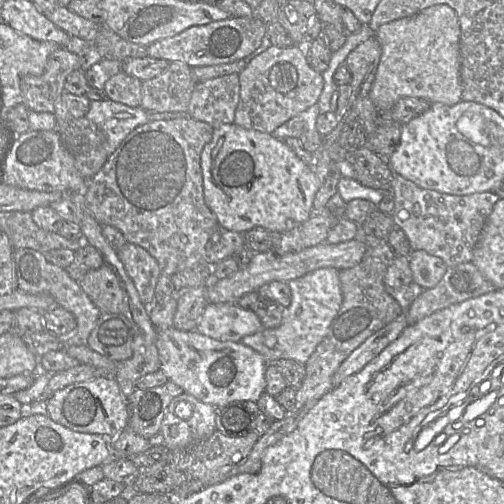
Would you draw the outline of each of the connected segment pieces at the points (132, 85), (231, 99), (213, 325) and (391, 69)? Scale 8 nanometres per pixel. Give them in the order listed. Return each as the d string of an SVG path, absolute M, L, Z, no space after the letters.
M120 71L106 81L104 91L110 100L138 107L142 99L142 81Z
M239 74L200 81L193 89L187 112L193 119L206 122L213 128L232 124L239 97Z
M209 303L196 331L219 341L241 342L242 338L262 330L256 312L245 310L231 303Z
M446 4L382 24L374 35L381 45L381 57L368 97L373 104L391 110L402 97L416 97L446 105L462 100L461 28L457 13Z

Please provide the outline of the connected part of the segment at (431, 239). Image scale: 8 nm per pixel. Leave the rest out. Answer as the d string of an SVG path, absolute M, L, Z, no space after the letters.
M392 170L394 208L391 217L406 235L412 250L425 250L450 267L472 259L483 227L499 197L490 191L468 195L424 189Z

